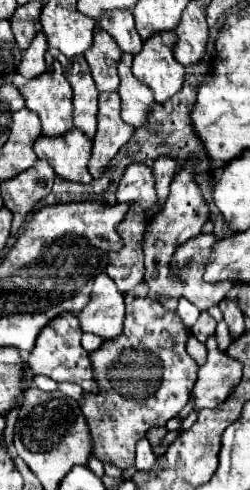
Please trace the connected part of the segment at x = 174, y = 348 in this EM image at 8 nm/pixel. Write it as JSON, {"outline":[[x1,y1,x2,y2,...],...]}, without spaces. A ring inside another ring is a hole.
{"outline":[[145,284,133,288,125,294,125,330,123,336,115,340,107,340,99,350,91,354,91,364,95,368,95,380,99,382,99,394,85,394,81,400,81,410,87,418,91,438,93,438,93,456,99,458,103,464,115,464,117,468,125,470,135,464,135,444,145,438,145,434,155,426,165,426,169,418,177,416,181,408,189,400,189,392,197,380,197,364,187,354,185,342,191,336,189,328,183,326,177,312,165,310,157,300,147,296,149,290],[157,360,163,366,163,376,157,386]]}

